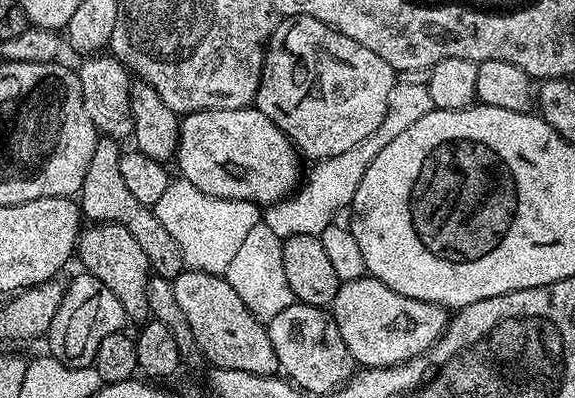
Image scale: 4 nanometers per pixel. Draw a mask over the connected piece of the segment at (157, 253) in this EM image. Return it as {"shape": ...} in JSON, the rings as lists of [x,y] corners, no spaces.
{"shape":[[[100,136],[96,140],[93,159],[89,159],[89,171],[85,171],[85,183],[77,194],[81,202],[82,216],[91,223],[110,223],[126,227],[133,235],[133,239],[141,243],[141,251],[145,251],[154,276],[174,279],[185,269],[181,247],[173,236],[165,231],[160,219],[157,219],[154,208],[137,203],[136,197],[129,191],[129,186],[121,176],[124,150],[119,149],[119,145],[120,142],[113,137]]]}

